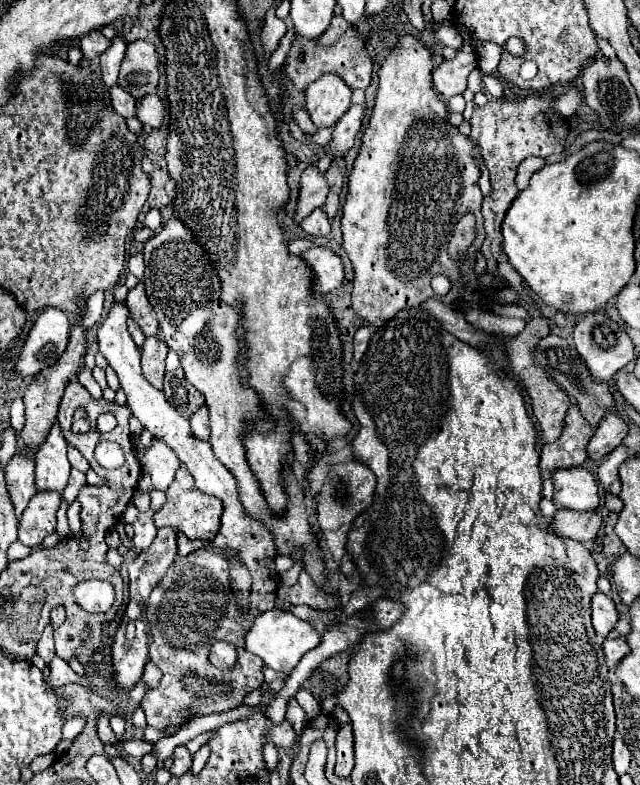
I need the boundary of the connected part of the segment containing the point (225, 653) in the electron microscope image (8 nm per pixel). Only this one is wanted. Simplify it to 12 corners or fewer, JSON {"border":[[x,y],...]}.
{"border":[[213,643],[209,661],[229,669],[237,661],[235,647]]}

